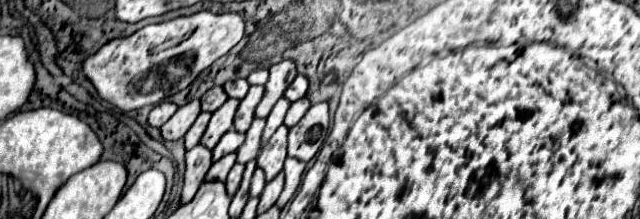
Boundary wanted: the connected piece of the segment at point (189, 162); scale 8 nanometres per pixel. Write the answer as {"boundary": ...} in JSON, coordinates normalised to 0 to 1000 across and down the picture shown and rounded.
{"boundary":[[[306,662],[303,680],[297,680],[291,699],[291,799],[288,799],[284,927],[294,927],[306,890],[328,753],[331,753],[331,689],[325,671]]]}

